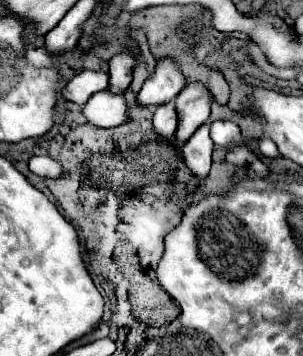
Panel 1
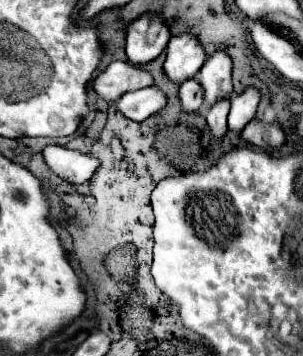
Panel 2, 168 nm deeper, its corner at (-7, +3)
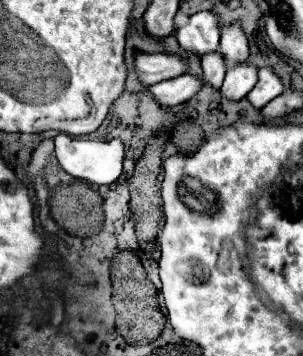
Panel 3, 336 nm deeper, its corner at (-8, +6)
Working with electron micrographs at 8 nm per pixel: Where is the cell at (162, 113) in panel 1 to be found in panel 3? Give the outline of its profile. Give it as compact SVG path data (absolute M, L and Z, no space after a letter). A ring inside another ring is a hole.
M212 52L202 56L202 80L206 86L212 86L214 90L220 88L226 74L226 62L222 60L220 52Z

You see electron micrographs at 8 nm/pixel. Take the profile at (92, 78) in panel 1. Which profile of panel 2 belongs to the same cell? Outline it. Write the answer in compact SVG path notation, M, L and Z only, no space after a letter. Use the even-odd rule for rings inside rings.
M129 61L111 63L93 81L95 91L107 101L115 101L123 93L137 91L137 89L151 87L151 85L153 85L153 75L149 71L145 71L141 65L133 65Z

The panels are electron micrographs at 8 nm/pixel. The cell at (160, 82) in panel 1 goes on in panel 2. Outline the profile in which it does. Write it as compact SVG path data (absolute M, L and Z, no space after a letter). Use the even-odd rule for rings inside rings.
M181 33L171 37L167 45L165 73L173 83L183 83L185 79L195 77L207 59L205 47L191 33Z

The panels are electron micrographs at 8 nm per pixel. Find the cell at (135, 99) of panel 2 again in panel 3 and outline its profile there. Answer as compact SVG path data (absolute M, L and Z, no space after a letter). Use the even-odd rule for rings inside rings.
M182 74L182 76L176 76L176 78L170 78L170 80L164 80L164 82L158 82L158 84L150 86L148 88L148 94L160 106L172 108L172 106L182 104L188 98L192 98L202 86L204 84L202 84L200 78L194 78L190 74Z

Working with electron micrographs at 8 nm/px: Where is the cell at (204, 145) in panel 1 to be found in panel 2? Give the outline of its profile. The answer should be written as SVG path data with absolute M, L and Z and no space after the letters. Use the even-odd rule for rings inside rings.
M225 97L225 99L215 101L211 105L209 113L207 113L207 123L209 123L211 135L215 139L221 139L227 133L227 115L229 115L229 109L231 109L231 97Z

